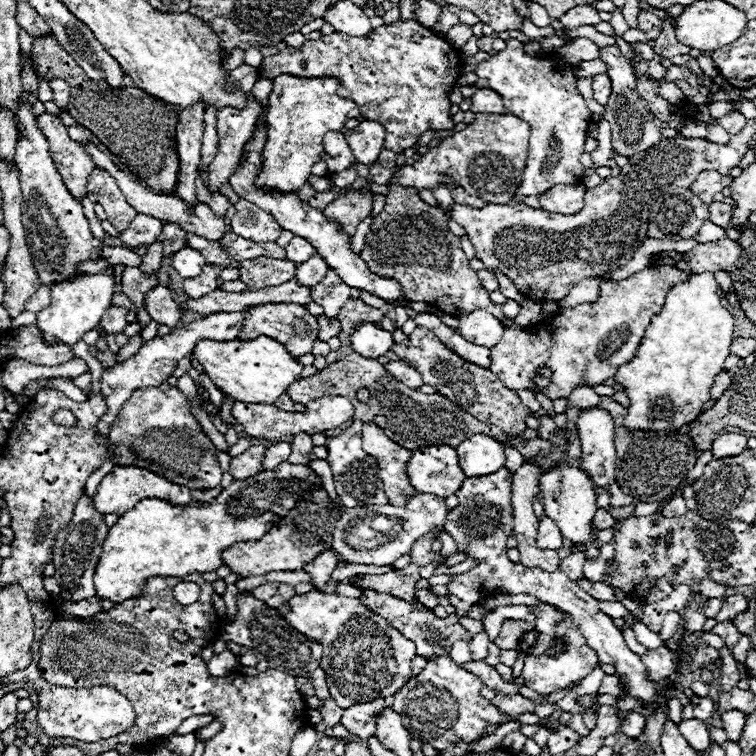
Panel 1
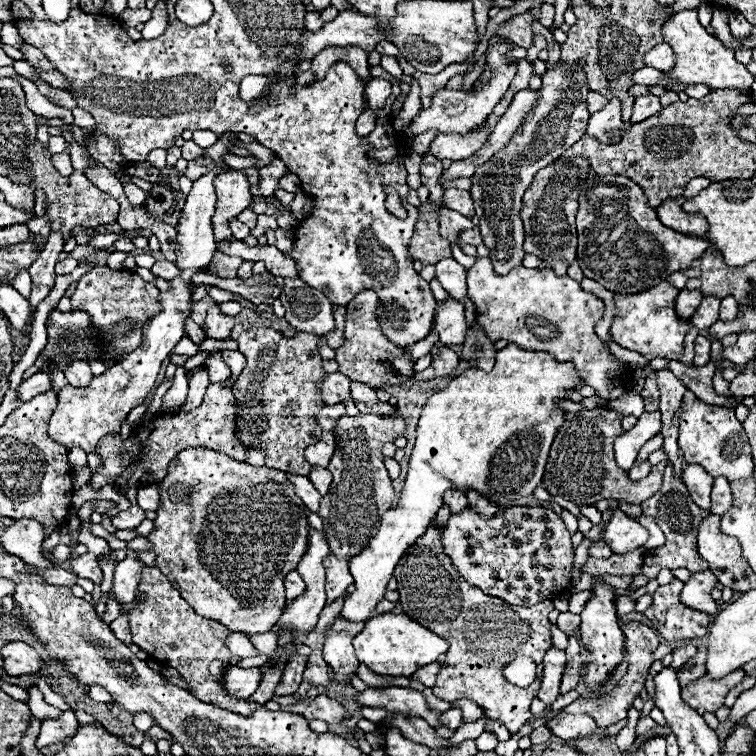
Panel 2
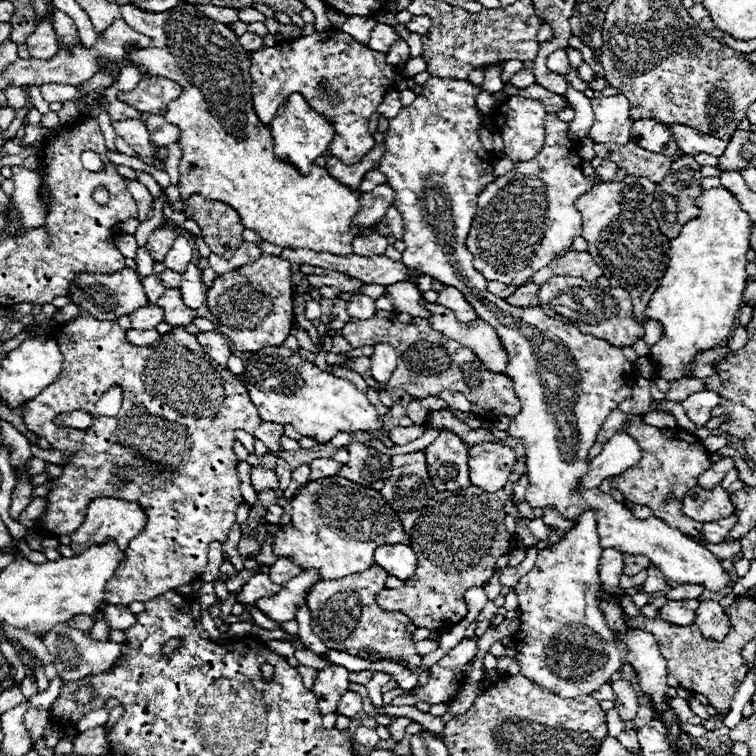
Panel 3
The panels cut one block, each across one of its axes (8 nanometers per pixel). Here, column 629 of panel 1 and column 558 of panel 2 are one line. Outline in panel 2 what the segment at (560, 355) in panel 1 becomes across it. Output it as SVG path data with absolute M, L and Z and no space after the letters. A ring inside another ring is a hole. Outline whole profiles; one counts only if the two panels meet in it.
M460 244L459 247L467 255L476 258L474 266L468 270L468 296L476 304L476 322L488 332L492 340L504 338L532 352L550 352L558 362L572 362L578 378L584 384L592 386L596 390L596 396L604 400L616 400L626 392L624 388L628 388L628 378L632 372L630 364L616 360L616 356L606 350L604 342L594 332L594 326L604 316L604 300L582 290L576 280L568 276L556 276L554 270L548 268L538 270L538 268L520 266L514 268L508 276L498 276L492 270L490 258L478 256L475 246Z

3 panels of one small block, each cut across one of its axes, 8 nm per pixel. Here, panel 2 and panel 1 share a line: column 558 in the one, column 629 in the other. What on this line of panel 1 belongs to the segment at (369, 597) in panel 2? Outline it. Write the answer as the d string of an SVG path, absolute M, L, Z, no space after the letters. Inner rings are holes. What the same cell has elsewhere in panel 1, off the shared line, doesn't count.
M692 272L690 274L690 280L686 282L680 282L676 284L674 288L670 288L670 292L666 294L666 300L664 300L664 306L662 306L662 312L660 314L654 314L652 320L650 320L650 326L646 328L644 336L642 336L642 342L636 350L636 356L628 362L628 364L622 364L618 366L618 372L616 372L616 382L624 386L624 394L630 398L630 408L628 408L628 416L624 418L624 426L626 428L640 428L640 430L678 430L682 428L684 424L690 424L694 422L700 414L702 414L702 406L704 402L710 400L710 388L712 388L712 382L714 382L714 376L718 376L718 372L722 370L722 364L724 360L728 358L730 354L730 344L732 344L732 338L734 338L734 316L728 308L724 308L720 304L720 296L718 296L718 282L716 282L716 276L712 272L704 272L704 274L696 274Z

